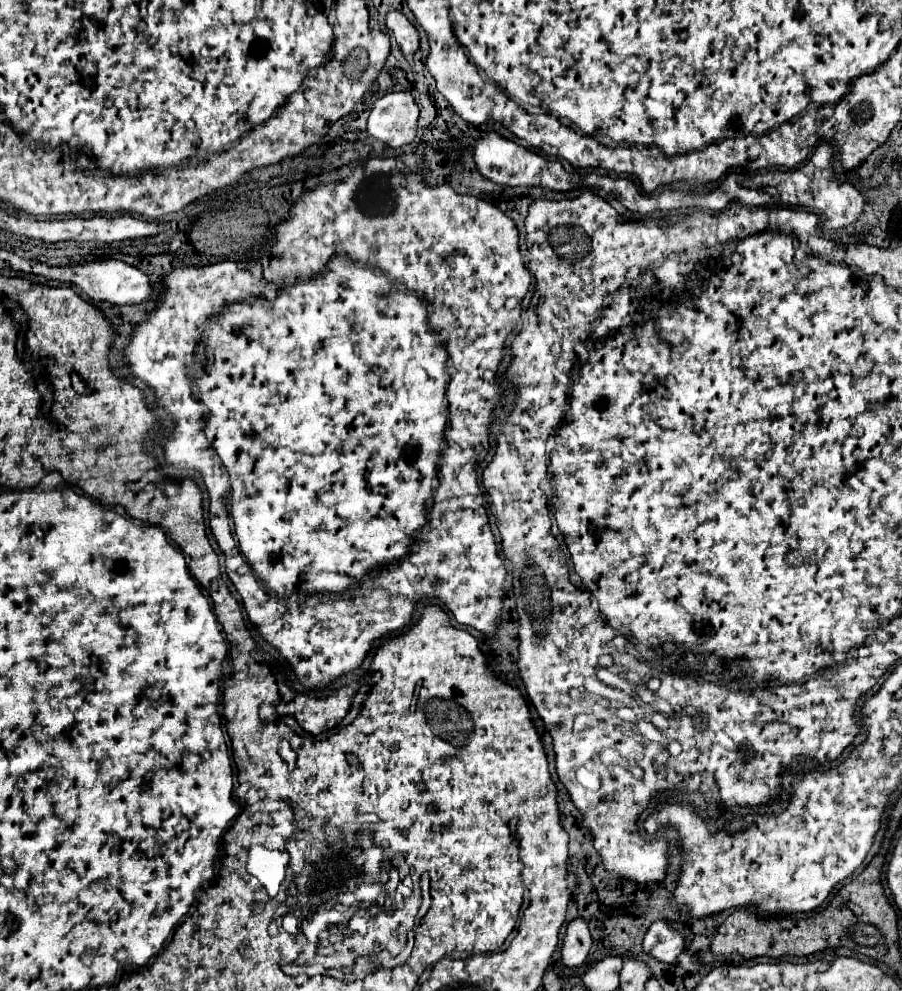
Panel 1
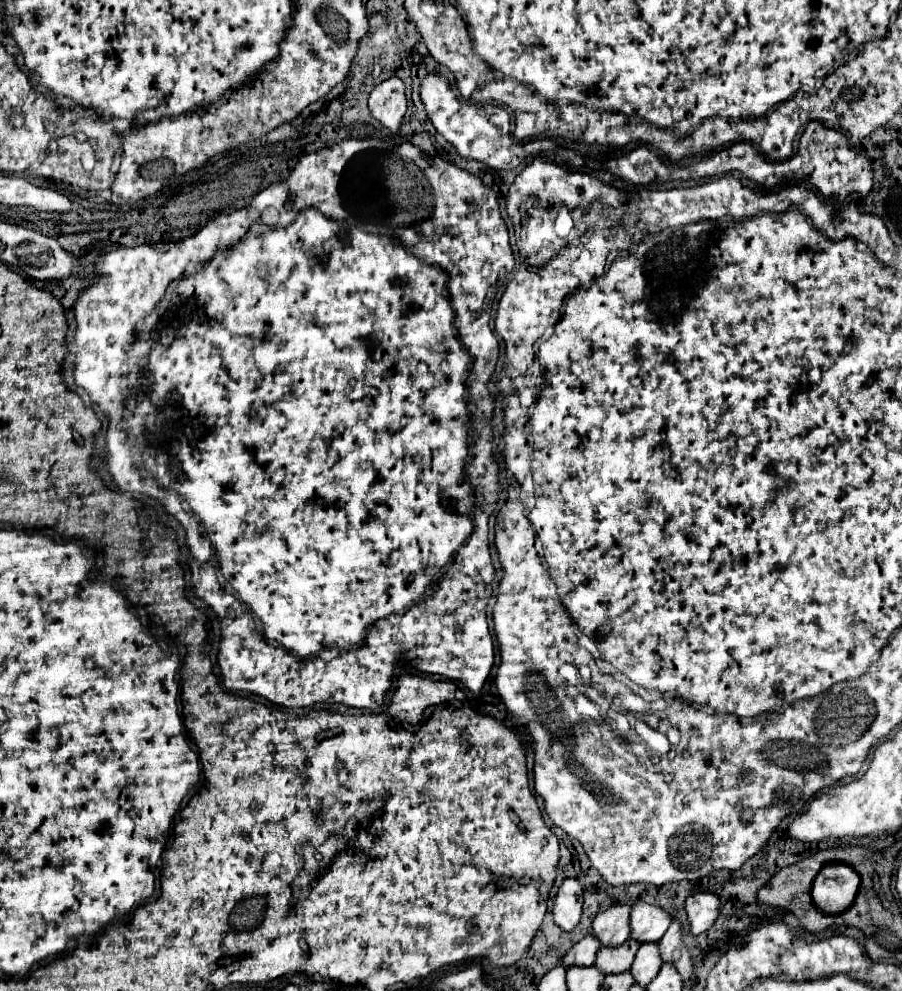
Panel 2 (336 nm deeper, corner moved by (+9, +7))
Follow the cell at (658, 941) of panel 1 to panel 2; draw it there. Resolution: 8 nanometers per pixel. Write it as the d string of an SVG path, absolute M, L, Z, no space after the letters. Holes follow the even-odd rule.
M695 893L687 899L685 909L691 923L691 935L701 935L717 921L721 903L715 893Z

